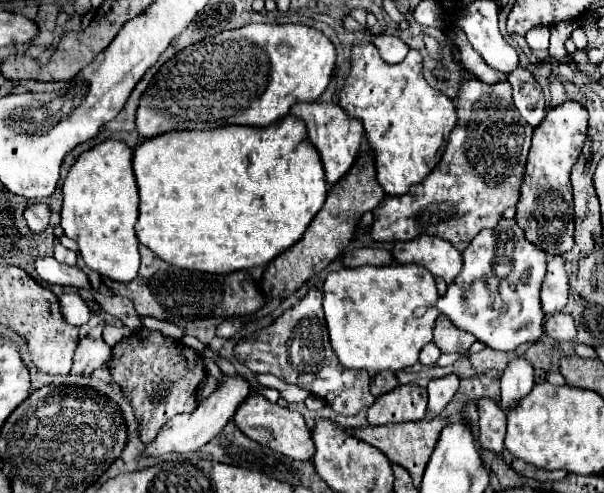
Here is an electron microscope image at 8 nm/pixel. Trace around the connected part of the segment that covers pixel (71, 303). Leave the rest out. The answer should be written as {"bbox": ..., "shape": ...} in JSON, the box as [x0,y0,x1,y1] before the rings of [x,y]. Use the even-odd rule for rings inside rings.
{"bbox":[60,294,90,326],"shape":[[[62,294],[60,308],[62,308],[64,318],[74,326],[82,326],[90,318],[90,308],[78,294]]]}

